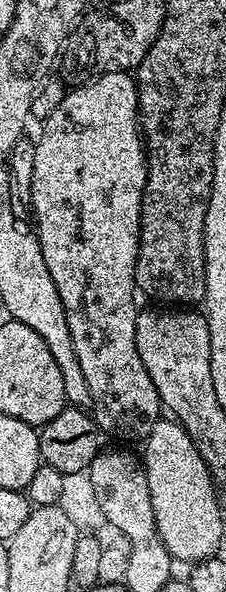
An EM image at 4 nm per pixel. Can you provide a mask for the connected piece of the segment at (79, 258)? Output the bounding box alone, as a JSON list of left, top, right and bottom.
[27,70,163,442]

